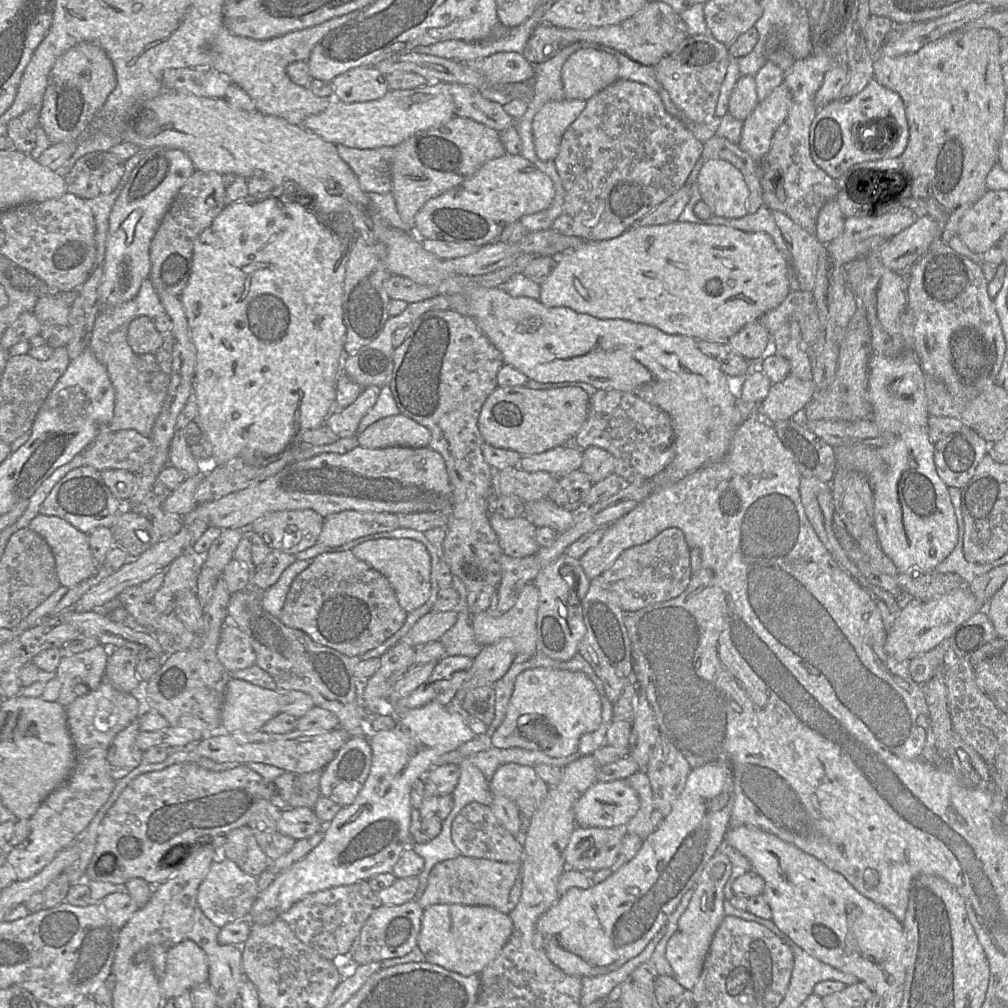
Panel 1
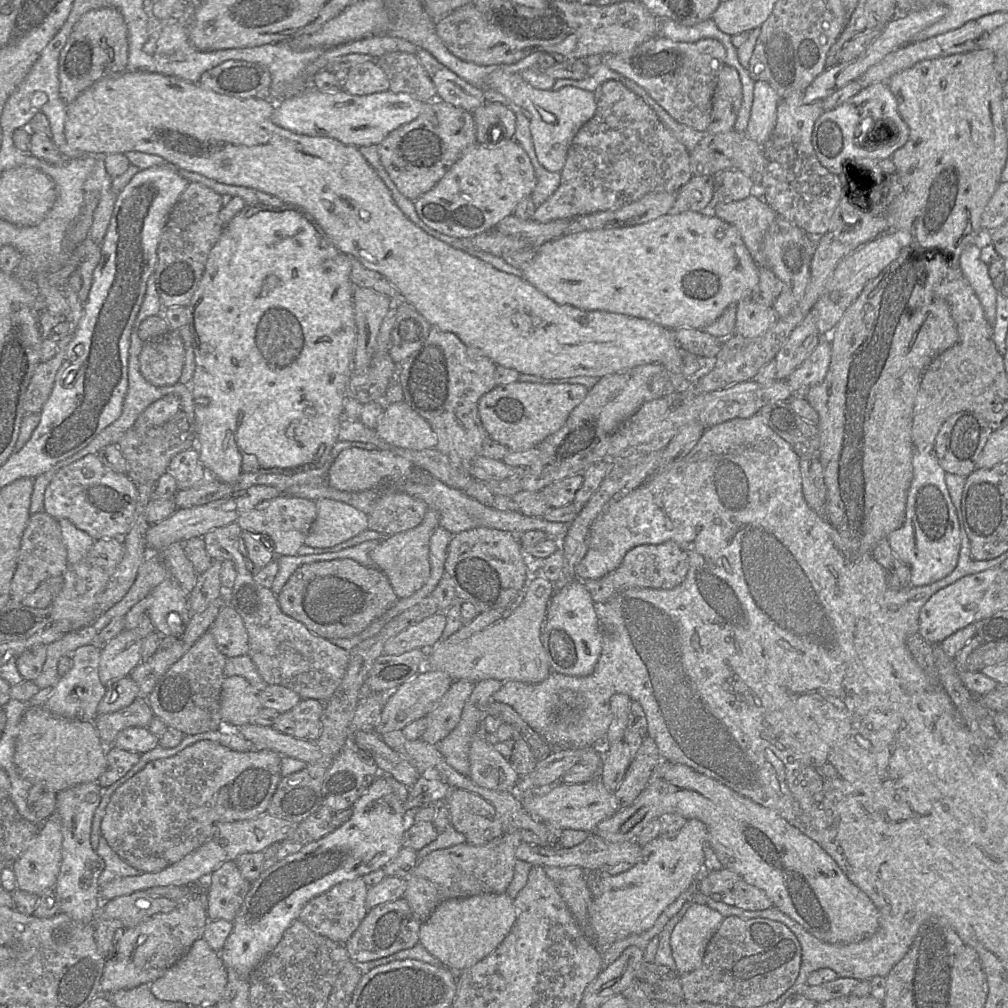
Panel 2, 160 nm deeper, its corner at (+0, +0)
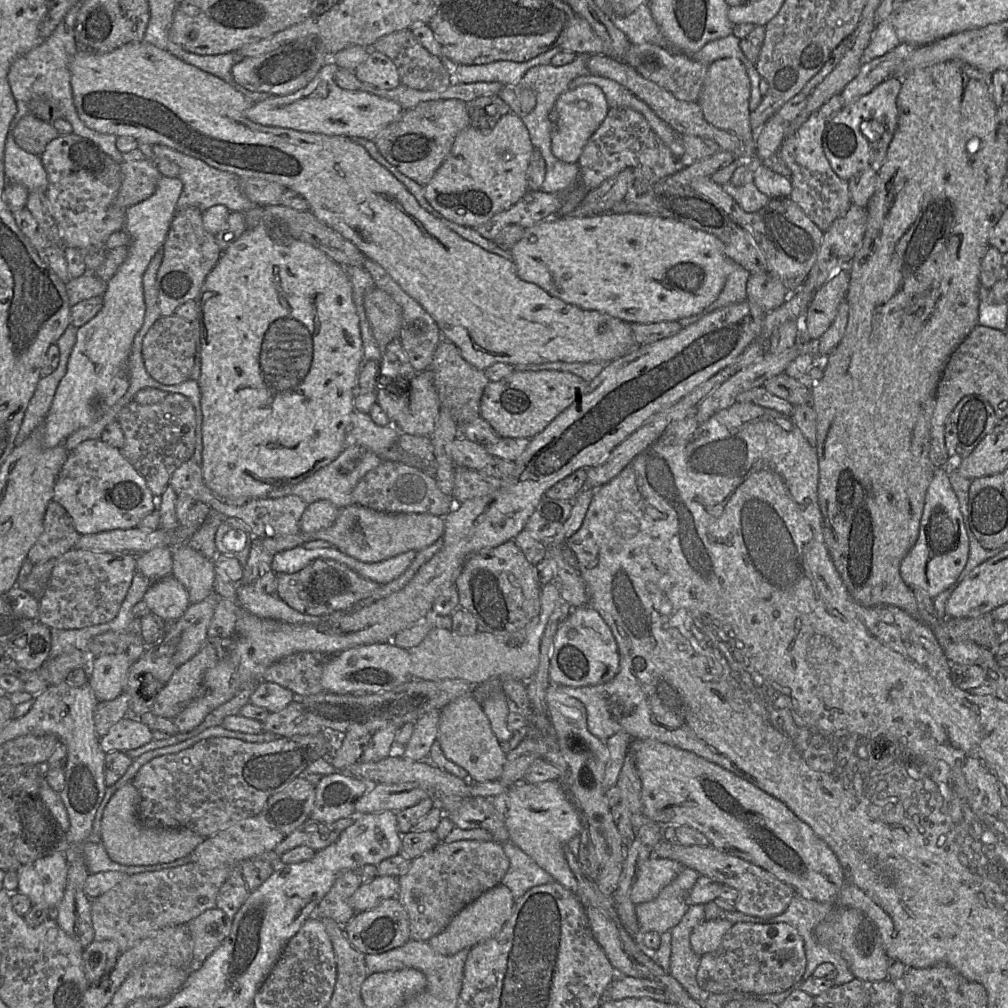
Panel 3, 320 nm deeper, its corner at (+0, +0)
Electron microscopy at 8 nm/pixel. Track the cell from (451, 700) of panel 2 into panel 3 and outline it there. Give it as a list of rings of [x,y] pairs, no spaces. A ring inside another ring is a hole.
[[[434,709],[420,716],[414,723],[413,734],[404,747],[395,746],[395,752],[415,761],[427,760],[433,742],[437,739],[441,710]]]

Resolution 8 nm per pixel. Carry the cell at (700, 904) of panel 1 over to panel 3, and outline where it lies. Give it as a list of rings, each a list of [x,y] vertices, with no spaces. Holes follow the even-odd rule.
[[[726,919],[704,920],[691,932],[690,945],[699,956],[715,950],[733,924]]]

